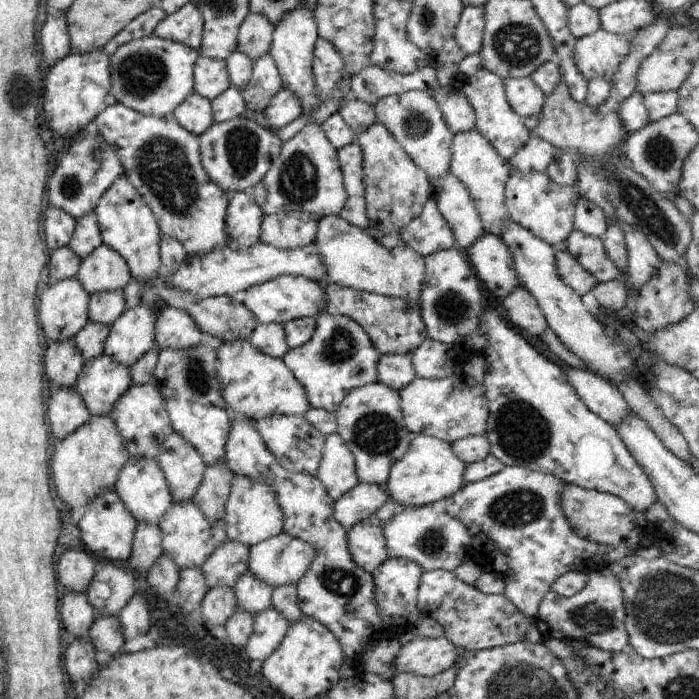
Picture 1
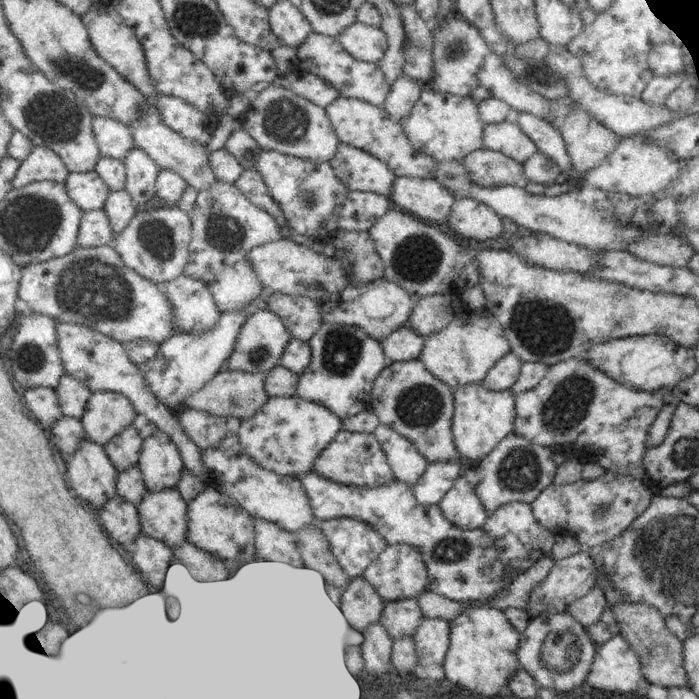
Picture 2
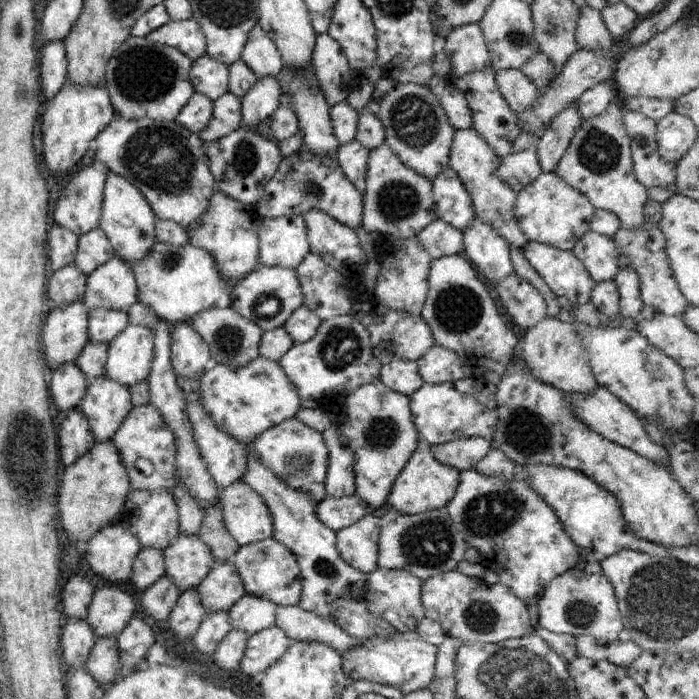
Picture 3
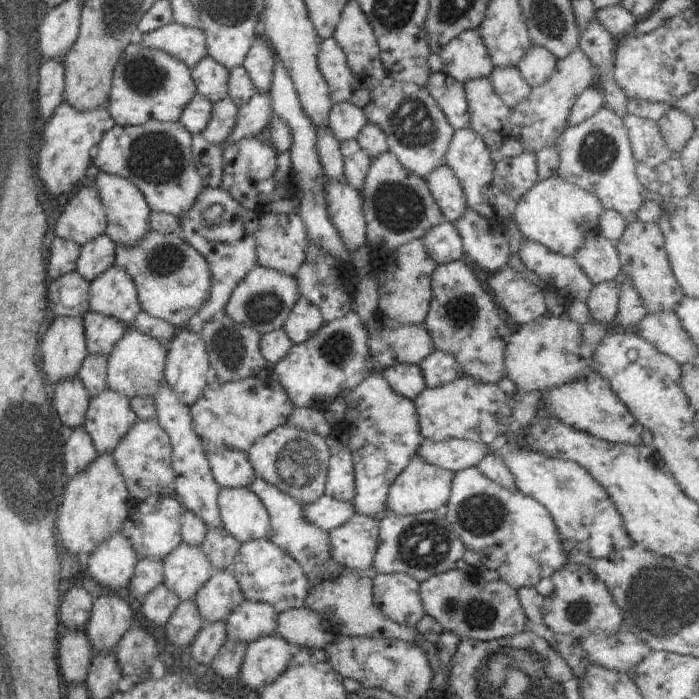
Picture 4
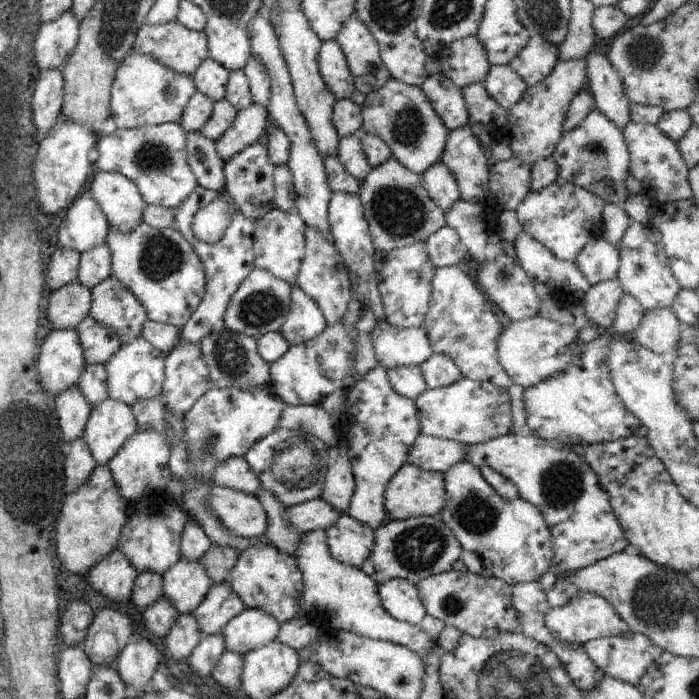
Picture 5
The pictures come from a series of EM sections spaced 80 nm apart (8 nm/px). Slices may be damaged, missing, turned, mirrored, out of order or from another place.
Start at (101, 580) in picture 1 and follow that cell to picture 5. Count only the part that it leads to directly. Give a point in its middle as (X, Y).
(108, 619)

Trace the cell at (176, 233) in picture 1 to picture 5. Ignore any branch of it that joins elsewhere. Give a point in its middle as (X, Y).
(154, 158)

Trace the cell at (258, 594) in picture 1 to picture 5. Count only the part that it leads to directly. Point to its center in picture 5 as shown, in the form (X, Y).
(252, 629)

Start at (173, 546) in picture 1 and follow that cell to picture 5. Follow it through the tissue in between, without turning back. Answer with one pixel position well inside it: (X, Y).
(185, 584)

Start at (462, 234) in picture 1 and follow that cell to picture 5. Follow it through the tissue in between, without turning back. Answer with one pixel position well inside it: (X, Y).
(438, 181)

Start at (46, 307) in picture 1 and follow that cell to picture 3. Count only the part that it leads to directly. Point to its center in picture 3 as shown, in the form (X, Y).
(65, 331)

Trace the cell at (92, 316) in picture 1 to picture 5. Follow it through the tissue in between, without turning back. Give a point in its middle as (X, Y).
(99, 345)

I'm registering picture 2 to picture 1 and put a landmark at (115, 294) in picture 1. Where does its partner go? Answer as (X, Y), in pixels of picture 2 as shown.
(121, 425)

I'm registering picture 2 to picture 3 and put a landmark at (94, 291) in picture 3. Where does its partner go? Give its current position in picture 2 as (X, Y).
(101, 434)

